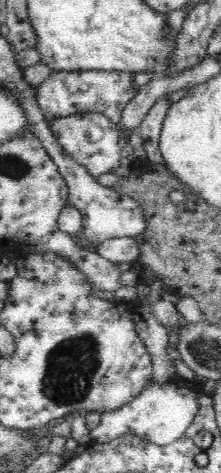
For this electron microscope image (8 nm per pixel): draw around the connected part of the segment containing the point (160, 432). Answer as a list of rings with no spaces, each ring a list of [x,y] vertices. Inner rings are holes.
[[[176,373],[171,375],[171,381],[167,381],[165,385],[158,385],[152,377],[151,381],[147,382],[149,385],[127,405],[101,415],[97,427],[90,431],[92,441],[107,443],[116,437],[131,433],[162,446],[169,445],[185,435],[186,429],[199,411],[196,395],[203,390],[197,387],[194,380],[185,380]]]

